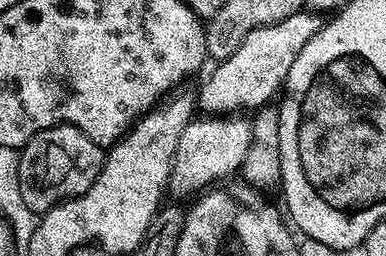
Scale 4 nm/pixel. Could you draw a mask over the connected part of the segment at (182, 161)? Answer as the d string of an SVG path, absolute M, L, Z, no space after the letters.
M209 113L200 119L194 117L183 129L179 137L179 145L173 155L173 171L170 179L170 190L192 196L202 192L210 185L217 185L224 175L232 171L242 170L247 149L251 149L253 125L241 113Z

